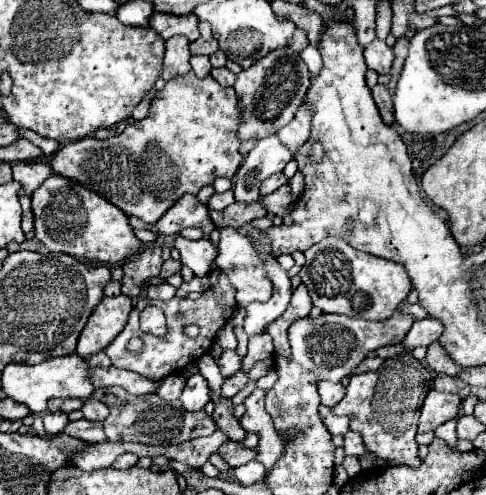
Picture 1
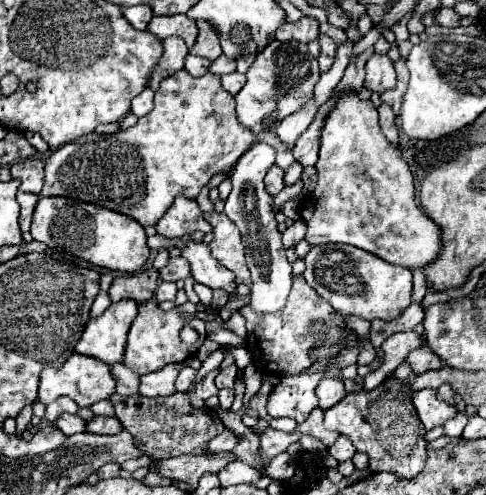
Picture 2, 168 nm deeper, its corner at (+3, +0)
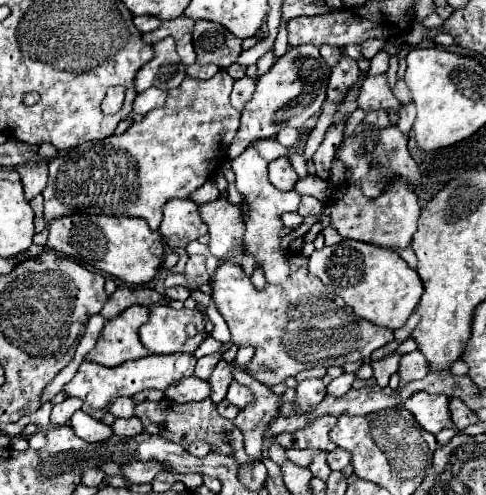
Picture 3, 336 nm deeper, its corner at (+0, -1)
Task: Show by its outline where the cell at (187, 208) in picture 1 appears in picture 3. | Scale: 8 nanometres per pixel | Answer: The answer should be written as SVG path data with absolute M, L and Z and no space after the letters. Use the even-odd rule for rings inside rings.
M171 199L163 207L159 231L167 239L169 247L185 247L189 241L205 235L207 225L201 221L199 207L191 199Z

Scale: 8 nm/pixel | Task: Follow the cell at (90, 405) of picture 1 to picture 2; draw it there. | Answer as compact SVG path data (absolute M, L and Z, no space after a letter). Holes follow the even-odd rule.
M100 400L90 408L96 416L114 416L114 404L110 400Z

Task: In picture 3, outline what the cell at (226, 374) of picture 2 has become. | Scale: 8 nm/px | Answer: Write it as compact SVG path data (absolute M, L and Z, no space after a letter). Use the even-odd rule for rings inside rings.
M231 381L229 391L227 391L227 399L229 399L233 405L237 405L239 409L245 409L245 407L251 403L253 393L249 391L249 387L239 385L237 381Z

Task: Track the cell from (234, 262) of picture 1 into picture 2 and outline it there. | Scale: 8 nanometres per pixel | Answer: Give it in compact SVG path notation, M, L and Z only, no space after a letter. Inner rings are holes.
M208 212L204 214L204 218L212 224L212 234L214 240L210 242L210 252L214 254L214 258L218 258L218 262L222 262L228 270L232 270L236 274L238 284L252 284L250 282L250 270L246 266L246 258L244 258L244 246L240 242L240 234L238 228L226 218L224 212Z

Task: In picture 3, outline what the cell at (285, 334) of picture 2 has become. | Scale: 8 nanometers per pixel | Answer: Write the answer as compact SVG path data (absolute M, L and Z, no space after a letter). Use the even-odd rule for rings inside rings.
M289 253L289 267L289 283L281 287L265 285L263 291L257 291L245 277L243 269L231 263L219 263L211 279L213 301L229 325L231 341L235 345L255 347L255 357L251 359L247 373L263 385L273 387L285 377L295 377L317 365L331 367L369 359L375 349L395 339L391 329L355 317L353 309L347 307L343 299L337 299L329 287L309 275L307 257L301 253Z

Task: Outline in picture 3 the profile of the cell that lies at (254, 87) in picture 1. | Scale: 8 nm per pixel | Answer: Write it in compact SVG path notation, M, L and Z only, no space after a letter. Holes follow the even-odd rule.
M309 43L289 47L287 53L279 57L267 73L259 75L257 89L241 113L241 125L237 139L233 139L229 147L229 157L235 159L237 155L241 155L241 151L245 151L247 145L259 139L273 139L285 127L301 127L315 111L321 109L323 101L327 99L327 79L329 65L323 61L317 47Z

